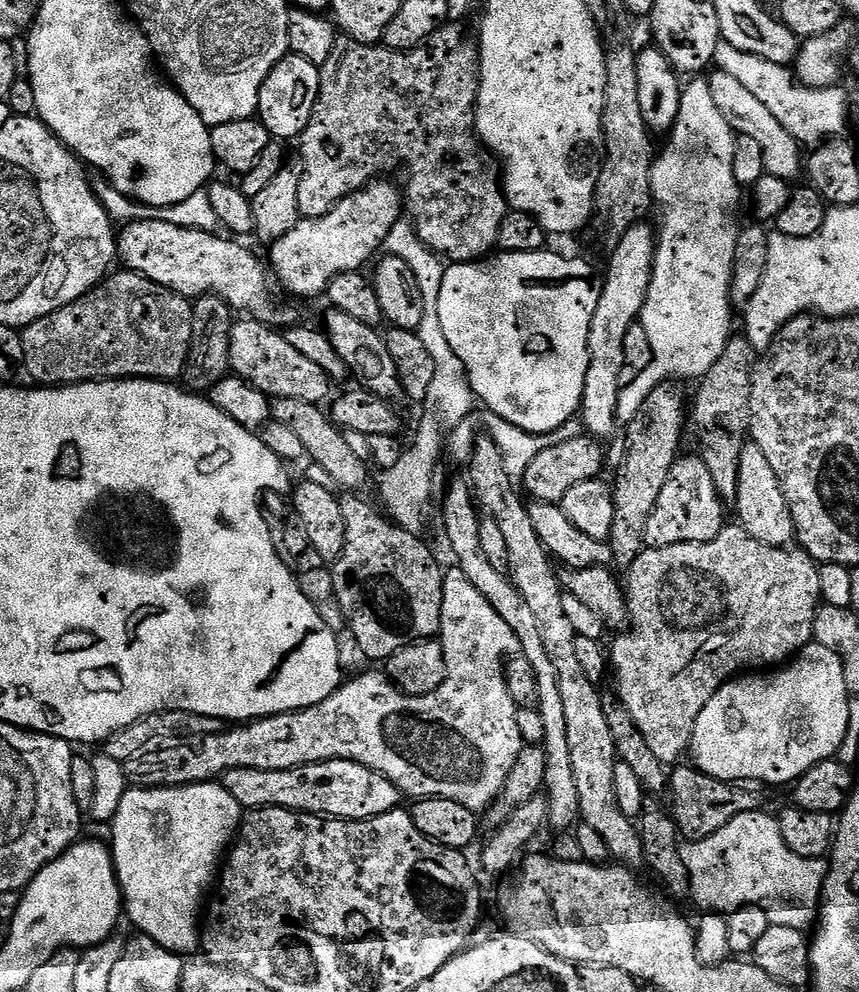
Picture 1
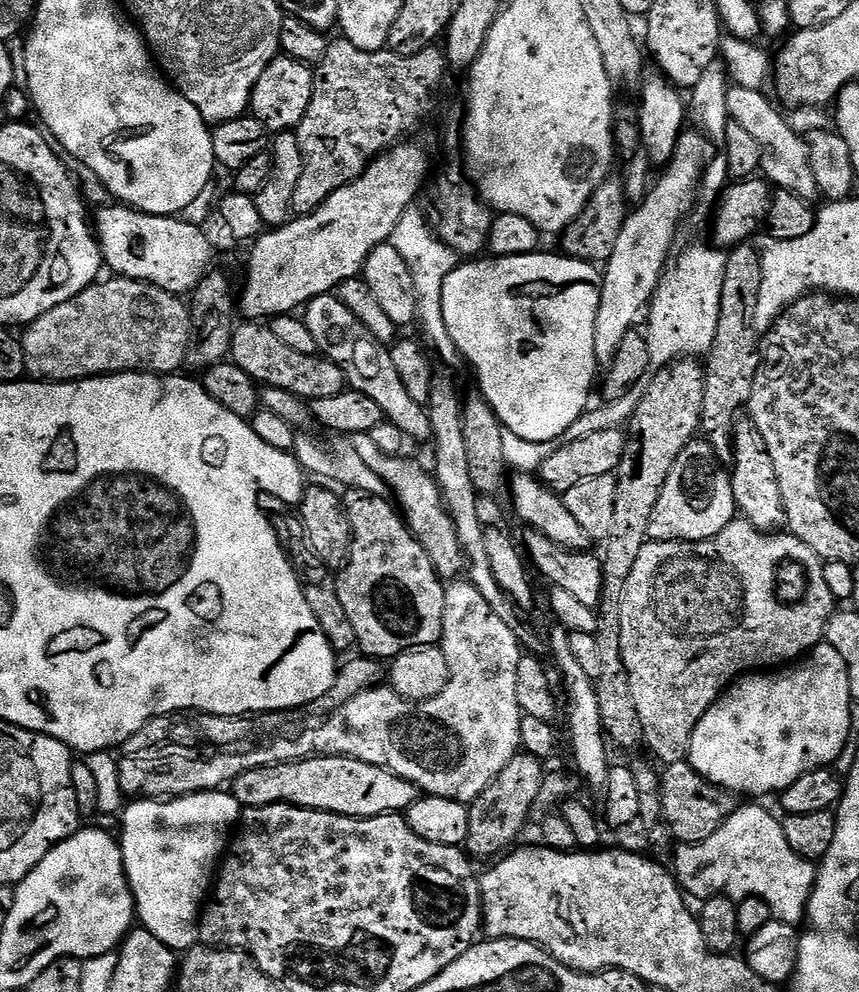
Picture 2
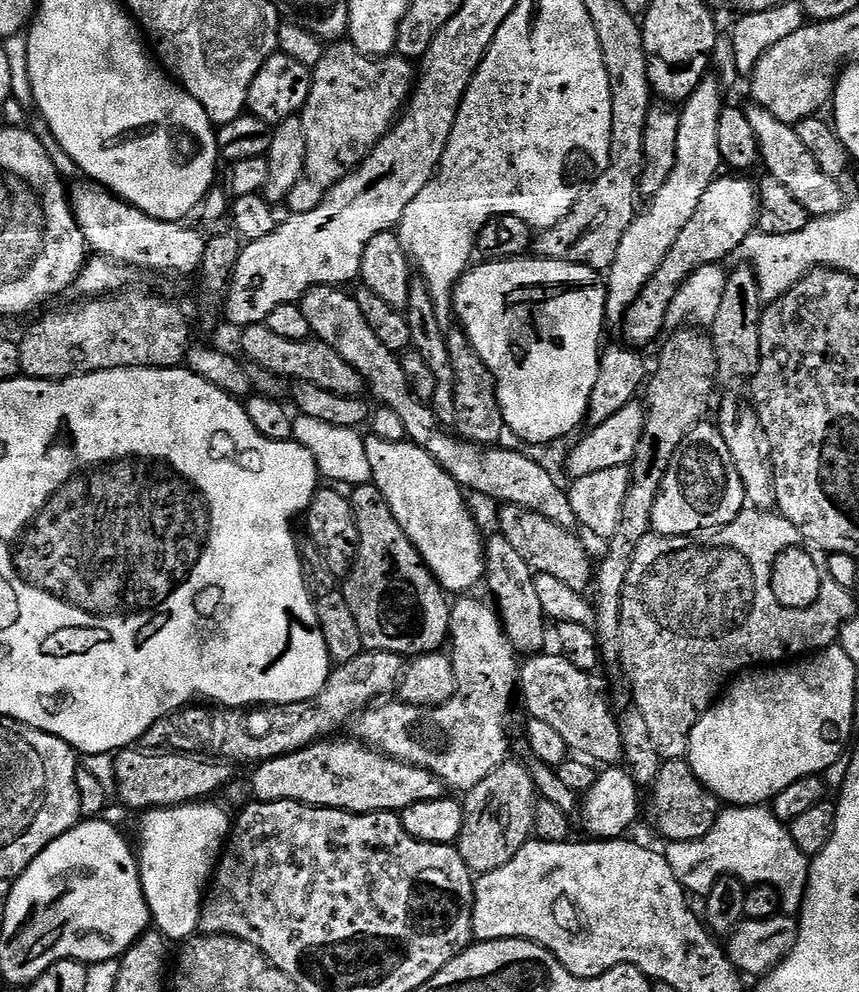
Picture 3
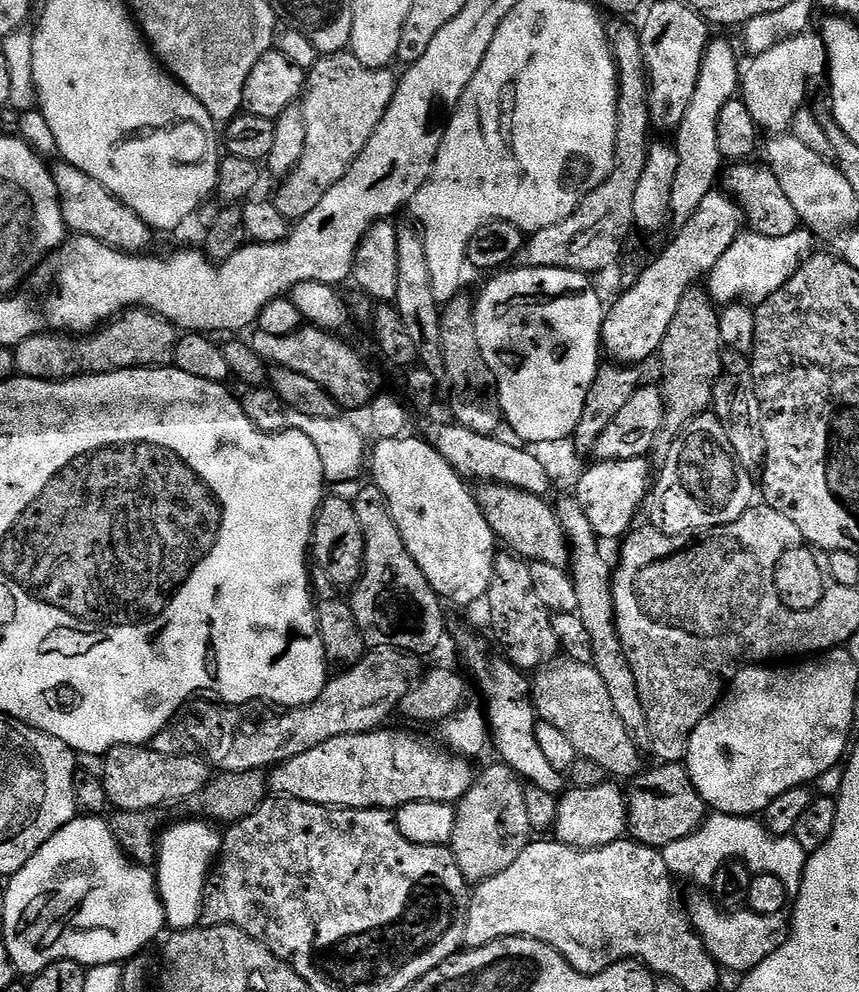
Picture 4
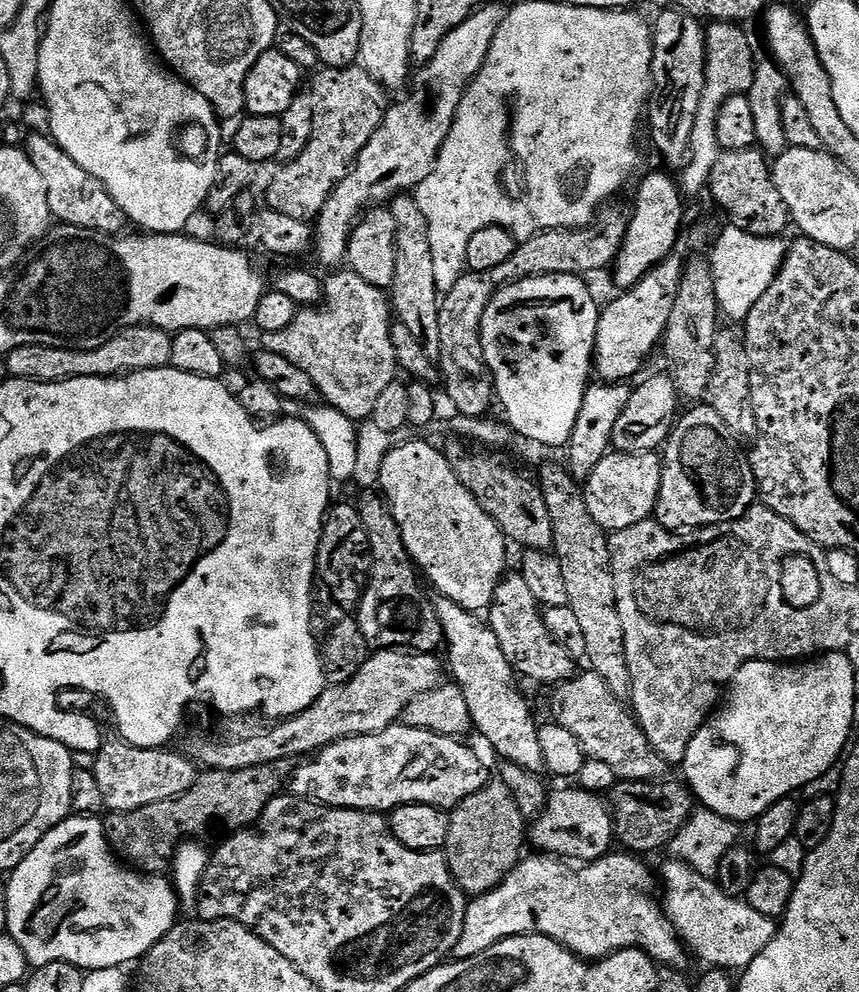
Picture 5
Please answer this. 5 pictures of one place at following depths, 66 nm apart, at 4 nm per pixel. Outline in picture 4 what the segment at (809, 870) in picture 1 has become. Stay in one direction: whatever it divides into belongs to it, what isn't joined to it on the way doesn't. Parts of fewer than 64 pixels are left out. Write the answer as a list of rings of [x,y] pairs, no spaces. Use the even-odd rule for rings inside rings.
[[[716,812],[705,819],[694,834],[670,842],[662,849],[669,872],[677,881],[689,880],[692,884],[711,884],[714,874],[729,860],[738,860],[747,866],[752,874],[770,874],[782,882],[789,894],[800,889],[802,874],[808,864],[809,853],[798,846],[791,836],[776,836],[759,819],[751,816],[731,816]]]

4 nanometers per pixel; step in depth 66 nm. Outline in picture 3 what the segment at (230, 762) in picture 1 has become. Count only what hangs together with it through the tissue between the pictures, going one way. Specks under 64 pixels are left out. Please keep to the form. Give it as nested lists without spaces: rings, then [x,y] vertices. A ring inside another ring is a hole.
[[[472,612],[464,616],[472,628],[464,628],[460,632],[460,648],[464,652],[472,652],[472,668],[463,669],[462,674],[456,677],[456,693],[436,708],[419,708],[413,704],[395,702],[380,702],[360,713],[354,721],[355,739],[365,743],[369,748],[375,748],[383,752],[385,756],[393,756],[404,764],[413,764],[438,779],[443,780],[449,789],[457,788],[460,794],[466,794],[490,770],[494,770],[506,758],[504,752],[508,748],[508,710],[510,704],[508,696],[504,692],[515,693],[518,688],[518,653],[508,641],[508,635],[504,632],[499,622],[492,624],[488,620],[476,620]],[[129,746],[115,753],[113,762],[116,779],[115,795],[128,808],[151,810],[153,808],[174,808],[178,804],[190,804],[212,798],[233,779],[233,765],[216,758],[205,758],[200,754],[186,752],[153,752]]]

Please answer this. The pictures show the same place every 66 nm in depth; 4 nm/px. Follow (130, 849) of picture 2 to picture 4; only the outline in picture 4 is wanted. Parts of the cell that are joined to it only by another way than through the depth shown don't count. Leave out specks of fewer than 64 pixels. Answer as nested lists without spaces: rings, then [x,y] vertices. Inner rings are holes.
[[[184,818],[181,824],[173,828],[165,827],[158,837],[158,851],[154,861],[156,887],[160,890],[160,901],[164,907],[164,919],[172,930],[194,928],[200,924],[200,907],[204,905],[204,883],[212,871],[220,854],[221,833],[211,823],[200,818]]]

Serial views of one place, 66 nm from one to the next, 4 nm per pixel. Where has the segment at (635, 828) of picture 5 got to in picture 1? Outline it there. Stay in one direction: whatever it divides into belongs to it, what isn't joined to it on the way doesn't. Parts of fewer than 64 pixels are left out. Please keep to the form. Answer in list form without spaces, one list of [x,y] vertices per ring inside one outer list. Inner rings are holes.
[[[695,766],[680,767],[673,767],[670,772],[670,793],[672,792],[670,811],[685,841],[710,838],[710,834],[718,834],[718,830],[722,830],[726,822],[738,818],[738,814],[759,812],[765,807],[766,785],[761,780],[739,782],[719,780]]]

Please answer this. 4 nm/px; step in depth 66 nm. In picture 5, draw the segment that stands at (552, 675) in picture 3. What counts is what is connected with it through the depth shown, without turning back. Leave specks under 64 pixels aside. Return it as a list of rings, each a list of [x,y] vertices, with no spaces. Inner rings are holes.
[[[581,671],[559,685],[555,692],[555,719],[578,738],[589,757],[606,762],[621,781],[659,780],[665,775],[666,761],[650,746],[646,734],[640,729],[640,721],[596,672]]]

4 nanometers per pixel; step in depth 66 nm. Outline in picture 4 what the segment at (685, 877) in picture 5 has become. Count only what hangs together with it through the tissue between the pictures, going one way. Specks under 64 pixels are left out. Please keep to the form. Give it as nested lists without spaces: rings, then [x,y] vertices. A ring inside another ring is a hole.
[[[707,895],[704,896],[698,897],[692,905],[687,905],[686,915],[706,946],[706,950],[716,959],[716,963],[720,965],[721,969],[728,971],[729,968],[732,972],[747,974],[751,968],[759,969],[766,962],[766,958],[770,958],[774,954],[774,950],[780,948],[786,936],[786,920],[783,915],[763,916],[747,910],[724,911],[715,900]]]

